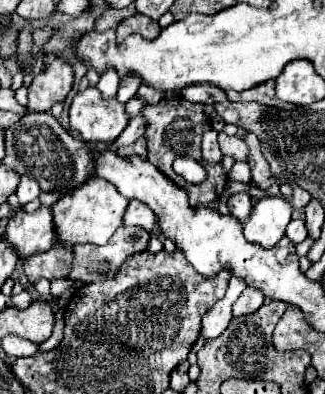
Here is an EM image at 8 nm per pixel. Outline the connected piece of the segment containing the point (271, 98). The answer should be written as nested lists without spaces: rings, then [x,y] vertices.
[[[267,81],[265,85],[257,85],[245,93],[233,93],[229,91],[227,93],[231,101],[255,101],[255,103],[261,103],[265,107],[275,107],[275,109],[297,109],[295,105],[289,105],[289,103],[283,103],[277,99],[275,95],[275,81]]]

